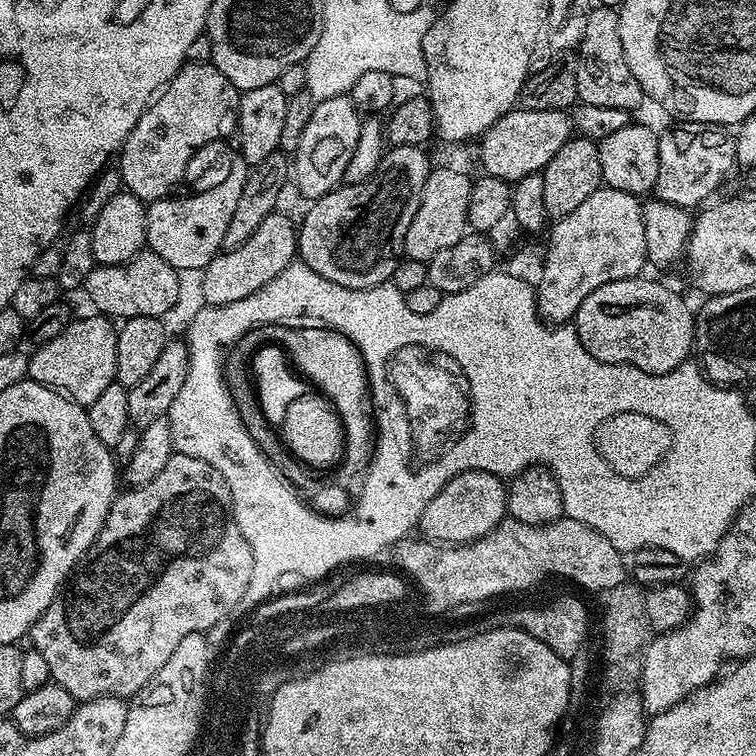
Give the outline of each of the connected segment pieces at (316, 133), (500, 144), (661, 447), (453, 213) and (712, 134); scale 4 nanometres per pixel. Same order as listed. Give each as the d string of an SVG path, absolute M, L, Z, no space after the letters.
M351 95L326 98L317 103L290 164L291 179L296 182L305 201L317 200L343 181L354 146L358 146L358 138L362 135L360 119L362 113Z
M515 107L494 126L485 130L479 137L480 164L485 173L494 178L502 178L515 182L526 178L535 172L543 173L544 168L566 146L568 140L573 139L574 129L572 117L567 111L558 110L530 110L529 108Z
M636 408L604 412L604 416L596 420L596 428L592 428L592 452L600 456L600 464L604 464L612 476L620 476L620 480L628 480L628 484L636 484L671 448L672 431L668 424L646 414L637 414Z
M433 167L426 178L426 186L422 190L422 202L418 202L418 214L414 214L414 222L410 222L410 230L406 230L403 255L410 260L427 261L434 258L446 246L454 246L469 231L468 211L470 210L470 190L473 177L459 172L456 168Z
M684 120L676 122L665 132L661 131L659 137L658 178L654 196L662 202L689 210L695 209L695 204L703 205L709 199L707 196L723 182L724 175L736 164L736 137L719 124Z

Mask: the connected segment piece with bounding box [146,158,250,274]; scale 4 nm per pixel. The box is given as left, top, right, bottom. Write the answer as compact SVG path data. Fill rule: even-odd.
M236 158L232 161L230 178L226 178L226 182L218 182L214 190L151 201L146 208L146 244L150 251L170 262L170 266L181 273L187 274L195 268L196 271L203 270L224 248L226 226L230 226L238 198L242 198L242 186L246 186L249 171L249 165Z

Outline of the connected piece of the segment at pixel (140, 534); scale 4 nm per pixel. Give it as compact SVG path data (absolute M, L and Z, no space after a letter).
M176 452L170 462L166 462L166 466L162 466L162 470L148 484L143 484L137 488L128 488L121 491L113 500L110 510L106 514L106 522L102 526L102 530L98 534L98 538L90 546L88 553L76 563L76 567L72 569L71 576L64 581L64 587L57 592L55 598L50 602L50 606L46 606L46 610L34 622L30 633L31 647L38 654L42 654L42 658L46 658L46 666L50 666L50 674L52 675L51 683L62 686L62 690L66 690L66 694L70 694L78 702L85 700L93 700L94 698L102 698L103 696L119 696L121 698L131 698L136 695L138 690L142 690L142 686L146 686L146 682L150 682L150 678L154 678L154 674L158 674L158 670L162 670L162 666L166 666L166 661L170 659L170 654L174 654L174 649L178 647L178 642L182 642L182 638L186 638L195 632L208 633L211 628L218 622L228 620L231 612L234 613L239 609L242 594L246 594L246 586L250 586L250 574L254 574L254 554L250 554L250 542L246 542L246 538L242 534L242 530L238 530L238 522L232 517L232 499L230 498L230 490L226 486L226 482L222 478L222 474L218 474L218 470L214 470L214 466L210 466L210 462L202 462L202 458L194 458L187 456L181 452Z

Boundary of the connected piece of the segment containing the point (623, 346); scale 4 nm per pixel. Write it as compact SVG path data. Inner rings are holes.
M644 279L606 282L606 286L598 286L594 294L586 294L574 317L576 336L582 346L602 362L629 364L650 374L666 374L689 359L688 351L693 351L696 339L696 318L693 309L688 309L687 302L674 289L656 280Z

